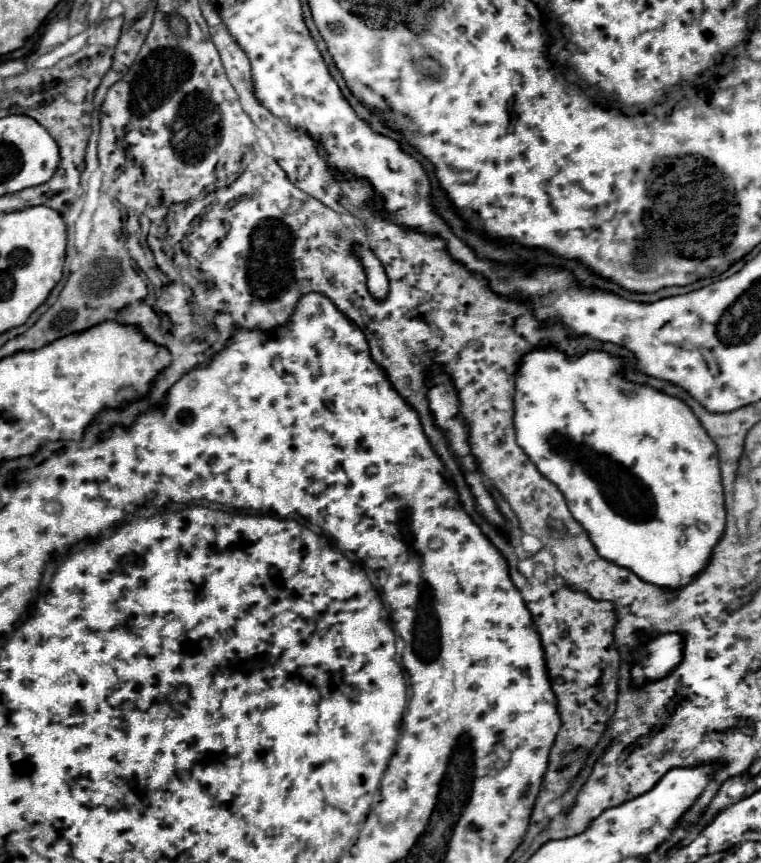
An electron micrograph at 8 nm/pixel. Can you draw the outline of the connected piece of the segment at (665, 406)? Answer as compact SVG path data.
M548 346L548 350L532 350L522 356L520 366L514 374L516 378L516 392L514 392L514 428L516 428L516 442L526 452L526 456L534 462L538 472L548 478L558 490L564 494L566 502L570 504L572 516L586 528L592 544L596 546L598 554L618 566L630 568L638 578L668 588L682 588L686 586L698 572L702 572L708 564L710 552L714 544L720 540L724 532L726 512L724 512L724 494L720 484L720 466L716 456L716 444L710 440L706 430L702 428L700 420L694 416L690 406L676 396L668 396L652 386L634 384L624 378L624 360L620 356L612 356L602 350L588 350L578 358L570 358L566 352L558 350L556 346Z

